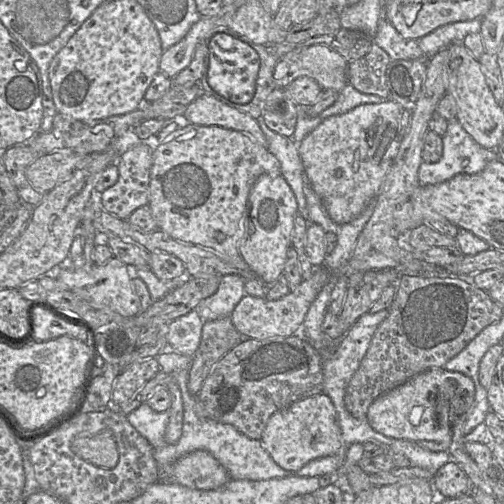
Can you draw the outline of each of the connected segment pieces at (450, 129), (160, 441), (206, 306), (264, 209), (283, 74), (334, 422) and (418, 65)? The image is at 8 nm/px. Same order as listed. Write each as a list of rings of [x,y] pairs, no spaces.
[[[457,119],[448,121],[442,142],[443,151],[439,161],[421,162],[418,169],[419,185],[439,184],[459,174],[477,174],[490,162],[499,159],[497,150],[477,144]]]
[[[145,402],[127,414],[127,420],[141,436],[147,439],[154,451],[165,445],[172,445],[165,440],[169,409],[165,412],[156,412]]]
[[[236,274],[225,275],[221,277],[217,291],[201,300],[196,310],[204,322],[231,316],[245,295],[245,280]]]
[[[263,174],[257,179],[247,200],[239,254],[257,278],[267,286],[283,274],[297,214],[296,198],[282,176],[271,177]]]
[[[327,45],[296,46],[276,64],[273,82],[286,88],[298,77],[315,80],[323,90],[340,92],[347,82],[348,62]]]
[[[323,392],[296,401],[274,413],[265,426],[261,442],[272,459],[283,469],[290,471],[298,471],[308,462],[330,455],[343,454],[345,459],[347,449],[342,438],[335,406],[330,397]]]
[[[427,59],[391,61],[385,71],[389,100],[412,112],[427,70]]]

